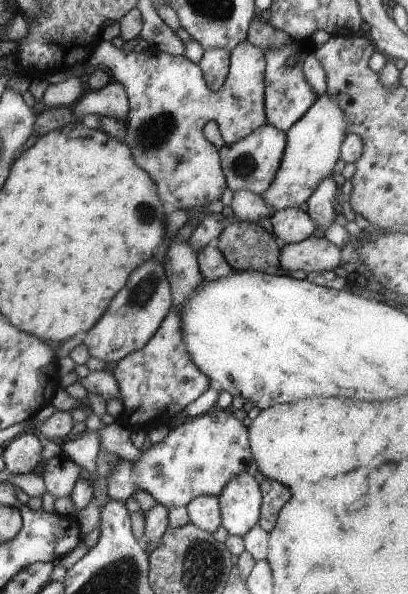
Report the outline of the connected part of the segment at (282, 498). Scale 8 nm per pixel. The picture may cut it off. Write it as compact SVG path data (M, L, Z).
M269 478L264 479L262 483L264 493L263 513L259 520L259 525L268 534L275 529L279 514L282 512L284 505L291 500L291 490L279 483L277 480Z

